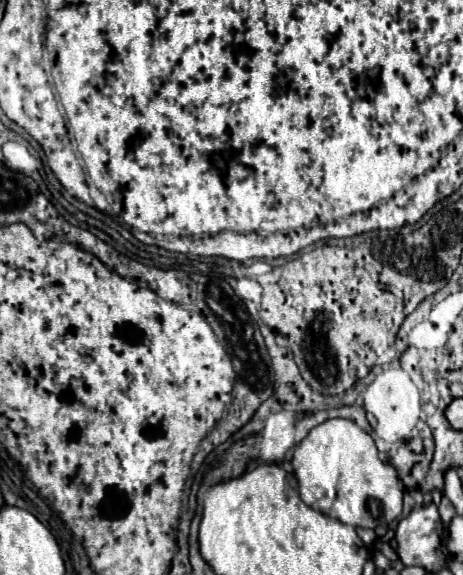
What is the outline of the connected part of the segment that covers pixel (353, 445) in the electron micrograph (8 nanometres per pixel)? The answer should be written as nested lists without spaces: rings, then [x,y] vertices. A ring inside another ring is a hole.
[[[334,418],[318,424],[296,446],[292,458],[293,474],[300,486],[300,498],[324,516],[350,526],[386,526],[402,514],[404,485],[392,464],[378,458],[370,434],[352,420]]]

